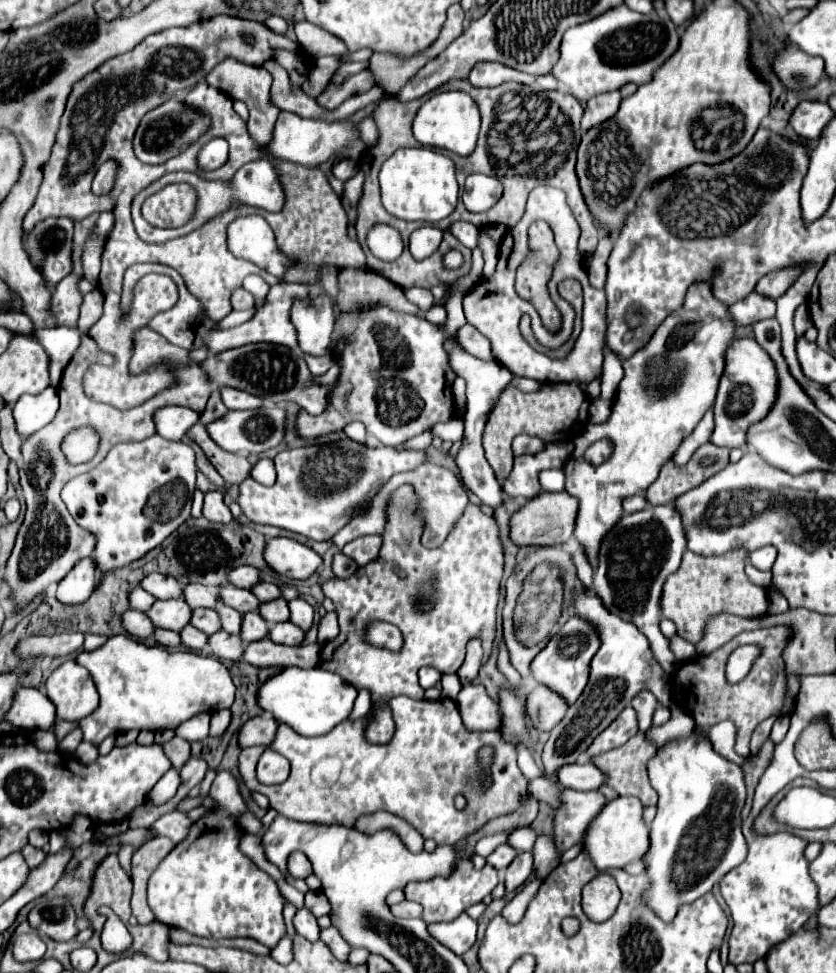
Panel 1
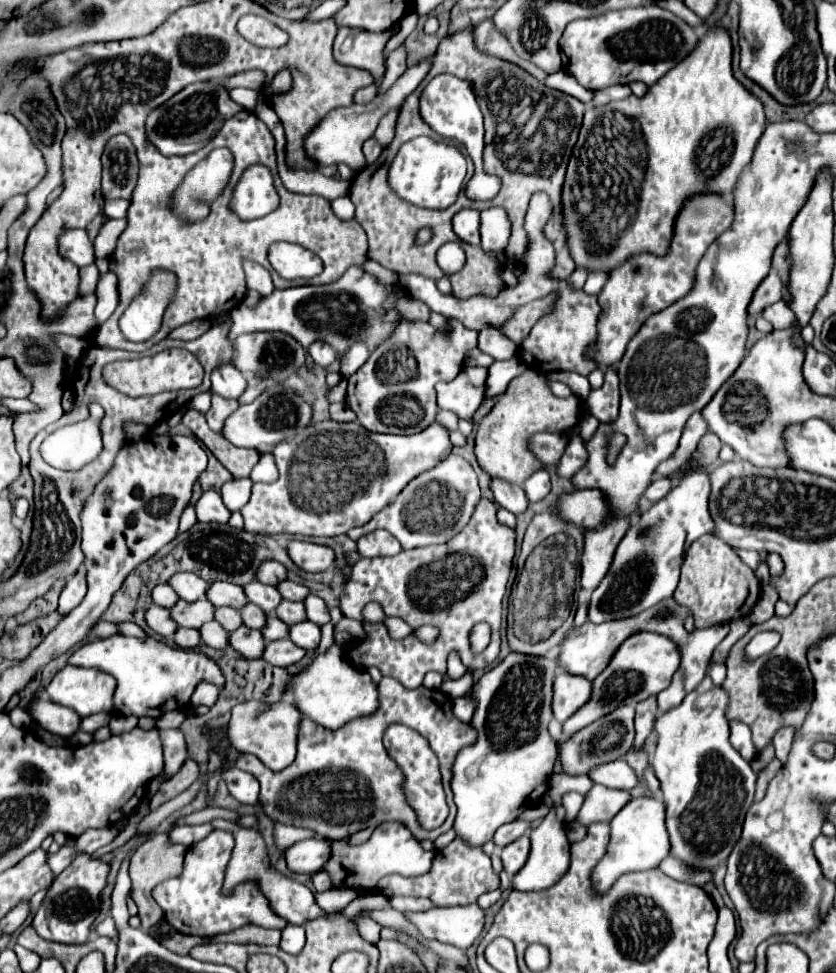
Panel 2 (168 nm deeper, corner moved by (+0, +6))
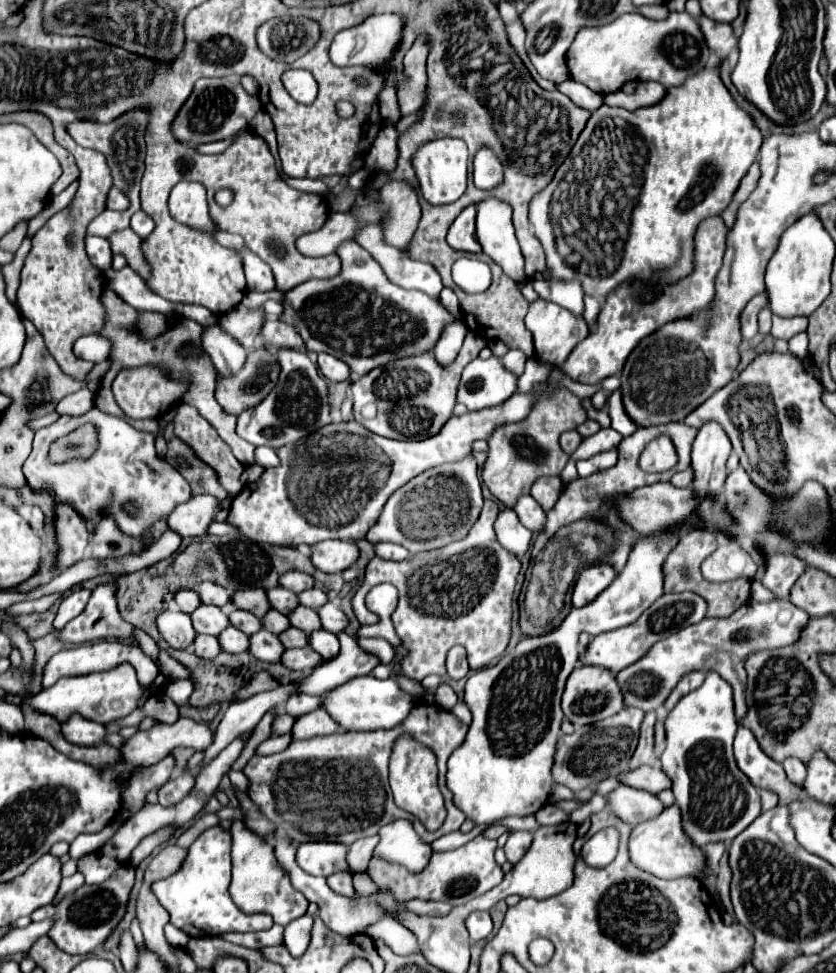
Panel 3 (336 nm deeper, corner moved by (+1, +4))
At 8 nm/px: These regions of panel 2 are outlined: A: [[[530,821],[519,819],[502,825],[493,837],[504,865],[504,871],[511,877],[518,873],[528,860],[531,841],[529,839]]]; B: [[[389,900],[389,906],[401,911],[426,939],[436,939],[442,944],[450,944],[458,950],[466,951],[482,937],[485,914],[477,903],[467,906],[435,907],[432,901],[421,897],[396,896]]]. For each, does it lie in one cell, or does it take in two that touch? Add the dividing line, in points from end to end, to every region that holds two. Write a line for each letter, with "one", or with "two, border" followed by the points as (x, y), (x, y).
A: two, border (528, 832), (526, 831), (515, 840), (498, 849)
B: two, border (433, 908), (421, 911), (405, 911), (403, 913)

